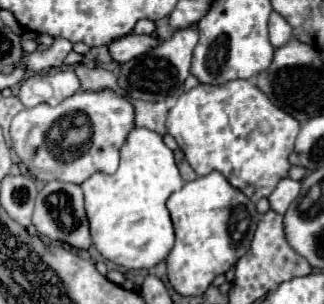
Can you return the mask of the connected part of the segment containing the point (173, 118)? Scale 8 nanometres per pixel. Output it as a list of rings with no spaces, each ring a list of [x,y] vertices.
[[[238,79],[222,87],[196,85],[182,93],[168,111],[166,129],[198,175],[220,171],[230,185],[238,187],[256,203],[268,197],[276,183],[288,175],[288,155],[294,151],[300,123],[274,107],[252,81]]]

